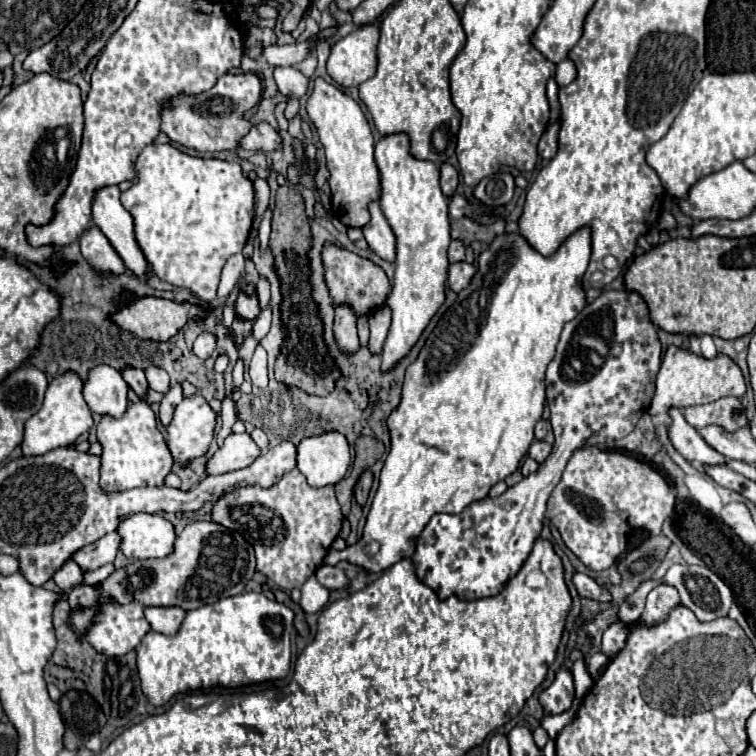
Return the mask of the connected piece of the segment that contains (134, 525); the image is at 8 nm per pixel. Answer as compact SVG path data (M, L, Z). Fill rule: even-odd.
M132 513L118 521L120 551L126 559L156 559L174 551L174 527L162 515Z

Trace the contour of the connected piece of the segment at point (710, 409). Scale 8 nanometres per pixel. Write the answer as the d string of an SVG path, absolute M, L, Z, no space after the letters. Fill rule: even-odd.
M724 397L714 403L684 407L682 413L686 421L696 429L702 429L706 425L722 425L726 431L748 427L746 403L738 397Z

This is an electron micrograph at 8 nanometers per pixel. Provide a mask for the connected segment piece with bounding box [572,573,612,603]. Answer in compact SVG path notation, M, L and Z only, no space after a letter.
M574 573L572 583L574 583L576 591L580 593L580 597L588 597L588 599L602 601L602 603L608 603L612 599L604 587L600 587L592 577L588 577L584 573Z

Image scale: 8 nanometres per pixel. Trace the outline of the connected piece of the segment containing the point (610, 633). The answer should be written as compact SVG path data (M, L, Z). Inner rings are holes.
M620 621L612 623L604 631L604 637L602 637L602 653L606 653L608 657L612 657L614 653L618 653L618 649L622 649L628 633L630 633L630 625L620 623Z

